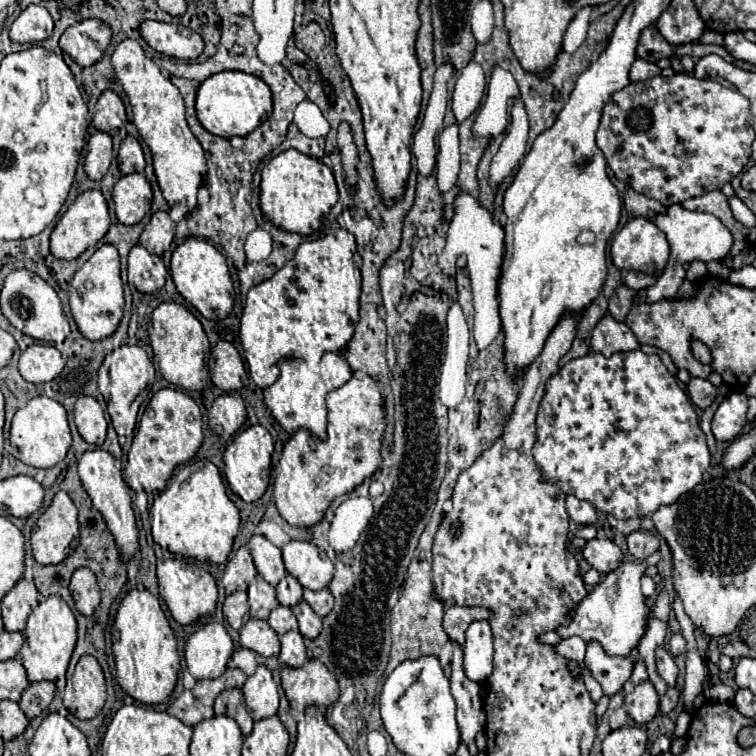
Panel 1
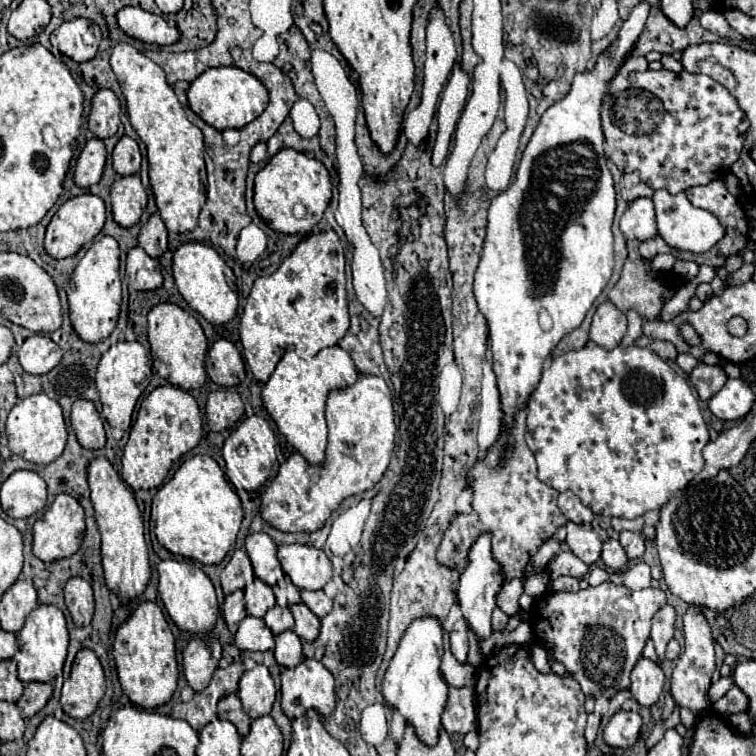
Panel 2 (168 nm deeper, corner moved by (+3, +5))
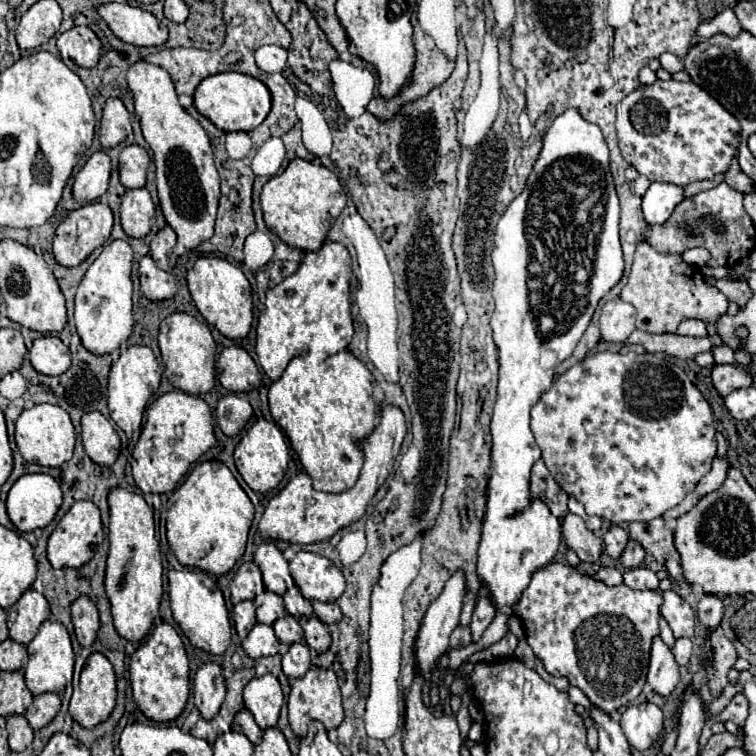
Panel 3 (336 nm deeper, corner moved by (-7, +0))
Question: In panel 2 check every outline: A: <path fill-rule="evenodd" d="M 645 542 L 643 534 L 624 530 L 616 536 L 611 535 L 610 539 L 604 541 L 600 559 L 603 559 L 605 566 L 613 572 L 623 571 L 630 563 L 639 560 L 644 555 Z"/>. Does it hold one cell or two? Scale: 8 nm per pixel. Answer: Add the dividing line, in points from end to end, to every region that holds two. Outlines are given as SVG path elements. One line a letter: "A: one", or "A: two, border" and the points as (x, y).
A: two, border (616, 535), (626, 558), (630, 562)

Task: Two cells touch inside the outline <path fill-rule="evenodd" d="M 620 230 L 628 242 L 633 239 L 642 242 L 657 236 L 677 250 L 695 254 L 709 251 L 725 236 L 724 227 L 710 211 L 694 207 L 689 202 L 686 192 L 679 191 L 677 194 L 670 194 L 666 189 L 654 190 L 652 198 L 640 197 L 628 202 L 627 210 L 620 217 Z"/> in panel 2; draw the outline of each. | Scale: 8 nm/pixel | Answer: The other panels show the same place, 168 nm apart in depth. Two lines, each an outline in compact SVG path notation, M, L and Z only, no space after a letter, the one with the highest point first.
M657 189L654 190L652 198L656 212L657 237L662 238L671 247L702 254L724 238L725 229L717 217L710 211L694 207L689 202L686 192L679 191L677 194L670 194L666 189Z
M640 197L628 202L627 210L620 217L620 230L626 241L645 241L657 236L656 212L653 198Z

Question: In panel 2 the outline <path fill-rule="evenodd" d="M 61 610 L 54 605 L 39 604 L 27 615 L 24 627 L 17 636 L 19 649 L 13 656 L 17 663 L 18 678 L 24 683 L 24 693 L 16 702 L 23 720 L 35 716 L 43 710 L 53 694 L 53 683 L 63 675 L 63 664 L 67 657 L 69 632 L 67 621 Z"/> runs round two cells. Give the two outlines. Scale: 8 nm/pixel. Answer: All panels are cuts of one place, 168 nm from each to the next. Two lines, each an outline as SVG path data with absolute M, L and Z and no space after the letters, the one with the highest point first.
M39 604L27 615L24 627L17 636L19 649L13 656L17 663L18 678L22 683L51 683L53 684L58 676L63 675L63 664L67 657L69 643L69 632L67 621L61 610L54 605Z
M32 682L24 684L24 693L16 702L23 720L43 710L53 694L53 684Z

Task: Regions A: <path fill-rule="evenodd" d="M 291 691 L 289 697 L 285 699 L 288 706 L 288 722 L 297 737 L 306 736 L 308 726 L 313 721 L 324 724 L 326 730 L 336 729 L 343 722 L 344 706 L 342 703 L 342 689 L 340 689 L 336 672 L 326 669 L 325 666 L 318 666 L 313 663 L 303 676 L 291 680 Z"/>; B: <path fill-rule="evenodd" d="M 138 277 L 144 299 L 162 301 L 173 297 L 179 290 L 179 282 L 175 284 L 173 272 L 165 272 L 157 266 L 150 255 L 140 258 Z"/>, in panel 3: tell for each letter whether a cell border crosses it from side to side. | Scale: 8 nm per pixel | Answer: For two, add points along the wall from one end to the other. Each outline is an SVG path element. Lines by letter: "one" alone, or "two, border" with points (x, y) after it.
A: one
B: one

